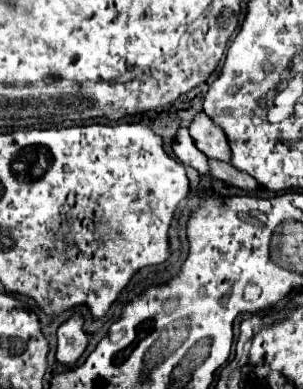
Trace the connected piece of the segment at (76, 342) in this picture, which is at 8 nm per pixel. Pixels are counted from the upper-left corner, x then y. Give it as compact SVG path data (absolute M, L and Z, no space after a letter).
M75 314L65 324L61 324L57 330L57 338L59 338L55 352L57 362L61 362L63 366L75 366L89 342L87 334L83 332L83 318Z

